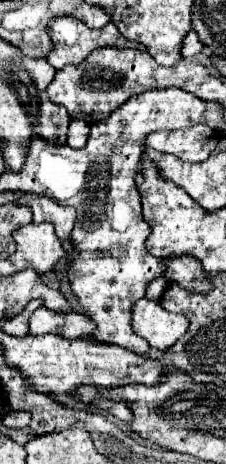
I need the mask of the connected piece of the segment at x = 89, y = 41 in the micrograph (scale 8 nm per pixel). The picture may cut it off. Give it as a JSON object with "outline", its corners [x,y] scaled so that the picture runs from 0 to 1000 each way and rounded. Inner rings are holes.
{"outline":[[[296,34],[296,39],[243,39],[217,52],[217,78],[243,95],[243,108],[226,112],[226,121],[208,125],[208,134],[243,147],[270,151],[279,142],[341,142],[358,138],[412,108],[438,103],[606,103],[624,112],[650,112],[650,103],[633,95],[606,91],[571,91],[553,86],[527,65],[509,60],[509,52],[473,52],[447,65],[403,65],[385,60],[367,47]]]}

